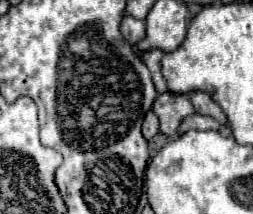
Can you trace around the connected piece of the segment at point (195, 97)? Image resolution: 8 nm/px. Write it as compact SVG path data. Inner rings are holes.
M190 91L190 93L188 93L188 99L190 99L192 105L196 107L196 113L212 115L214 119L220 119L220 123L226 123L224 111L222 111L220 105L212 99L210 93L206 93L206 91Z

